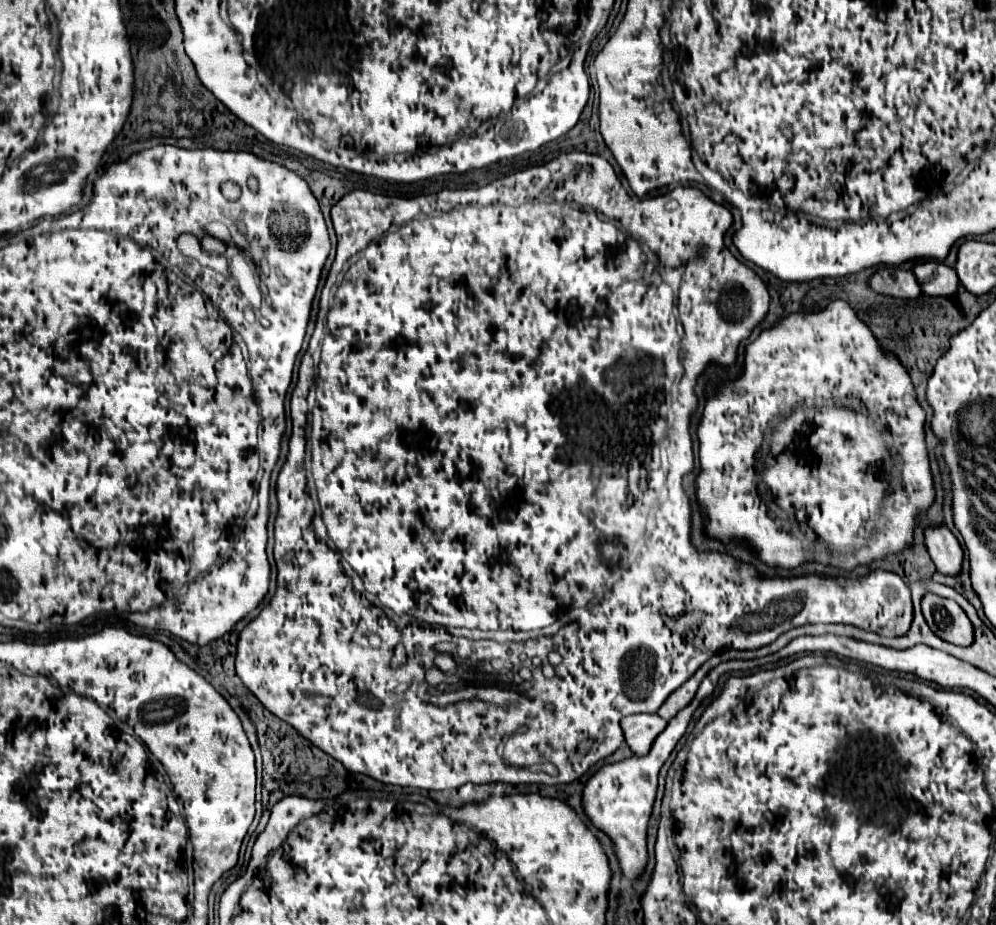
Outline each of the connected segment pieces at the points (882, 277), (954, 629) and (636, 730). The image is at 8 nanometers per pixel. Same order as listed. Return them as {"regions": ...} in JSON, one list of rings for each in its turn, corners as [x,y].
{"regions":[[[[900,267],[878,269],[874,273],[874,277],[870,279],[870,287],[874,293],[902,297],[902,299],[916,299],[922,293],[922,289],[916,281],[916,275],[912,271],[906,271]]],[[[928,593],[922,599],[922,613],[930,629],[944,641],[968,647],[974,643],[974,627],[960,605]]],[[[656,713],[648,715],[630,715],[622,719],[622,729],[626,735],[626,743],[630,745],[630,749],[636,755],[648,755],[654,739],[660,735],[660,731],[664,731],[668,725],[668,721],[664,721],[662,717],[658,717]]]]}

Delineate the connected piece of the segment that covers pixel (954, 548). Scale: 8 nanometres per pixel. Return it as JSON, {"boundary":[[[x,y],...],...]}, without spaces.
{"boundary":[[[938,527],[938,529],[926,529],[924,531],[926,537],[926,547],[928,553],[938,569],[938,573],[942,575],[958,575],[962,569],[962,559],[964,559],[964,551],[958,543],[958,539],[952,535],[952,531],[948,527]]]}

